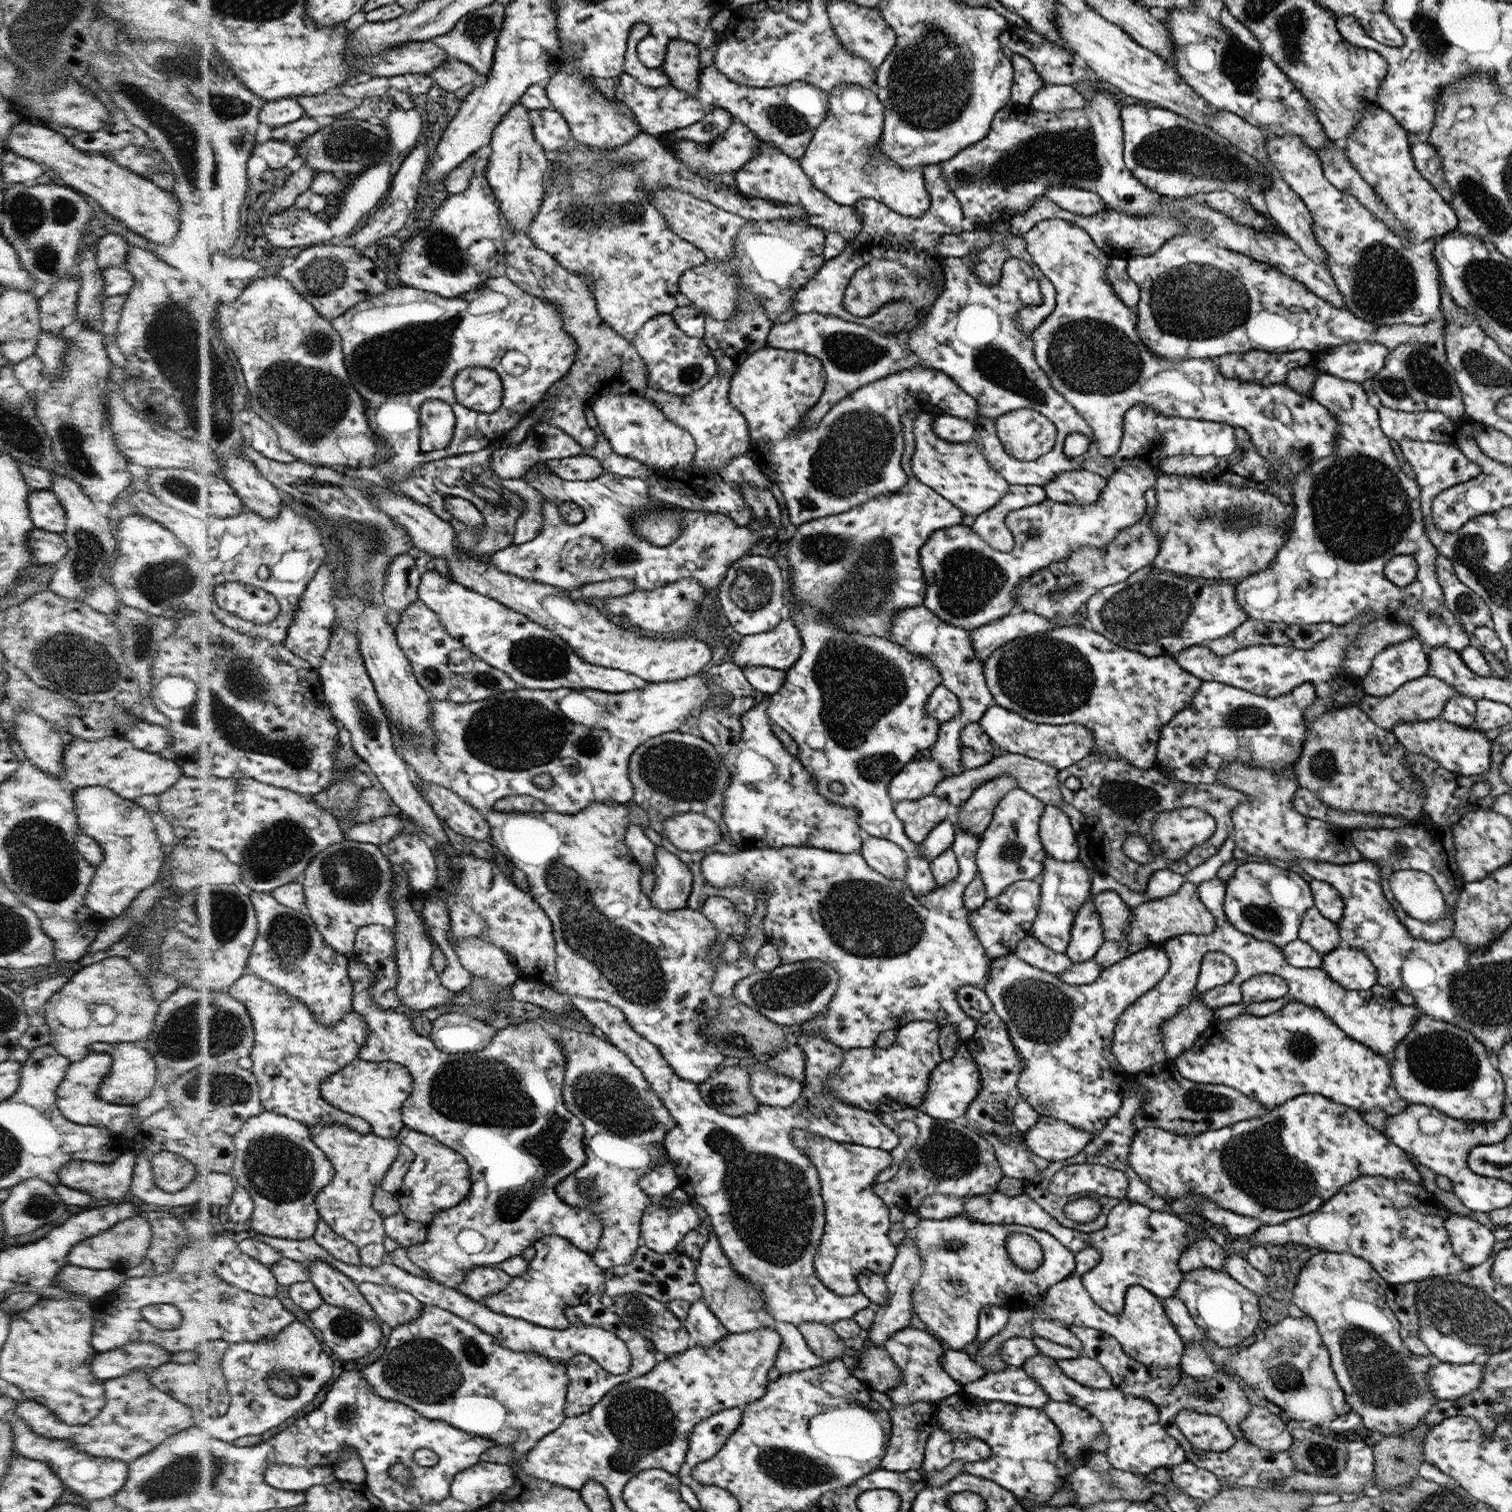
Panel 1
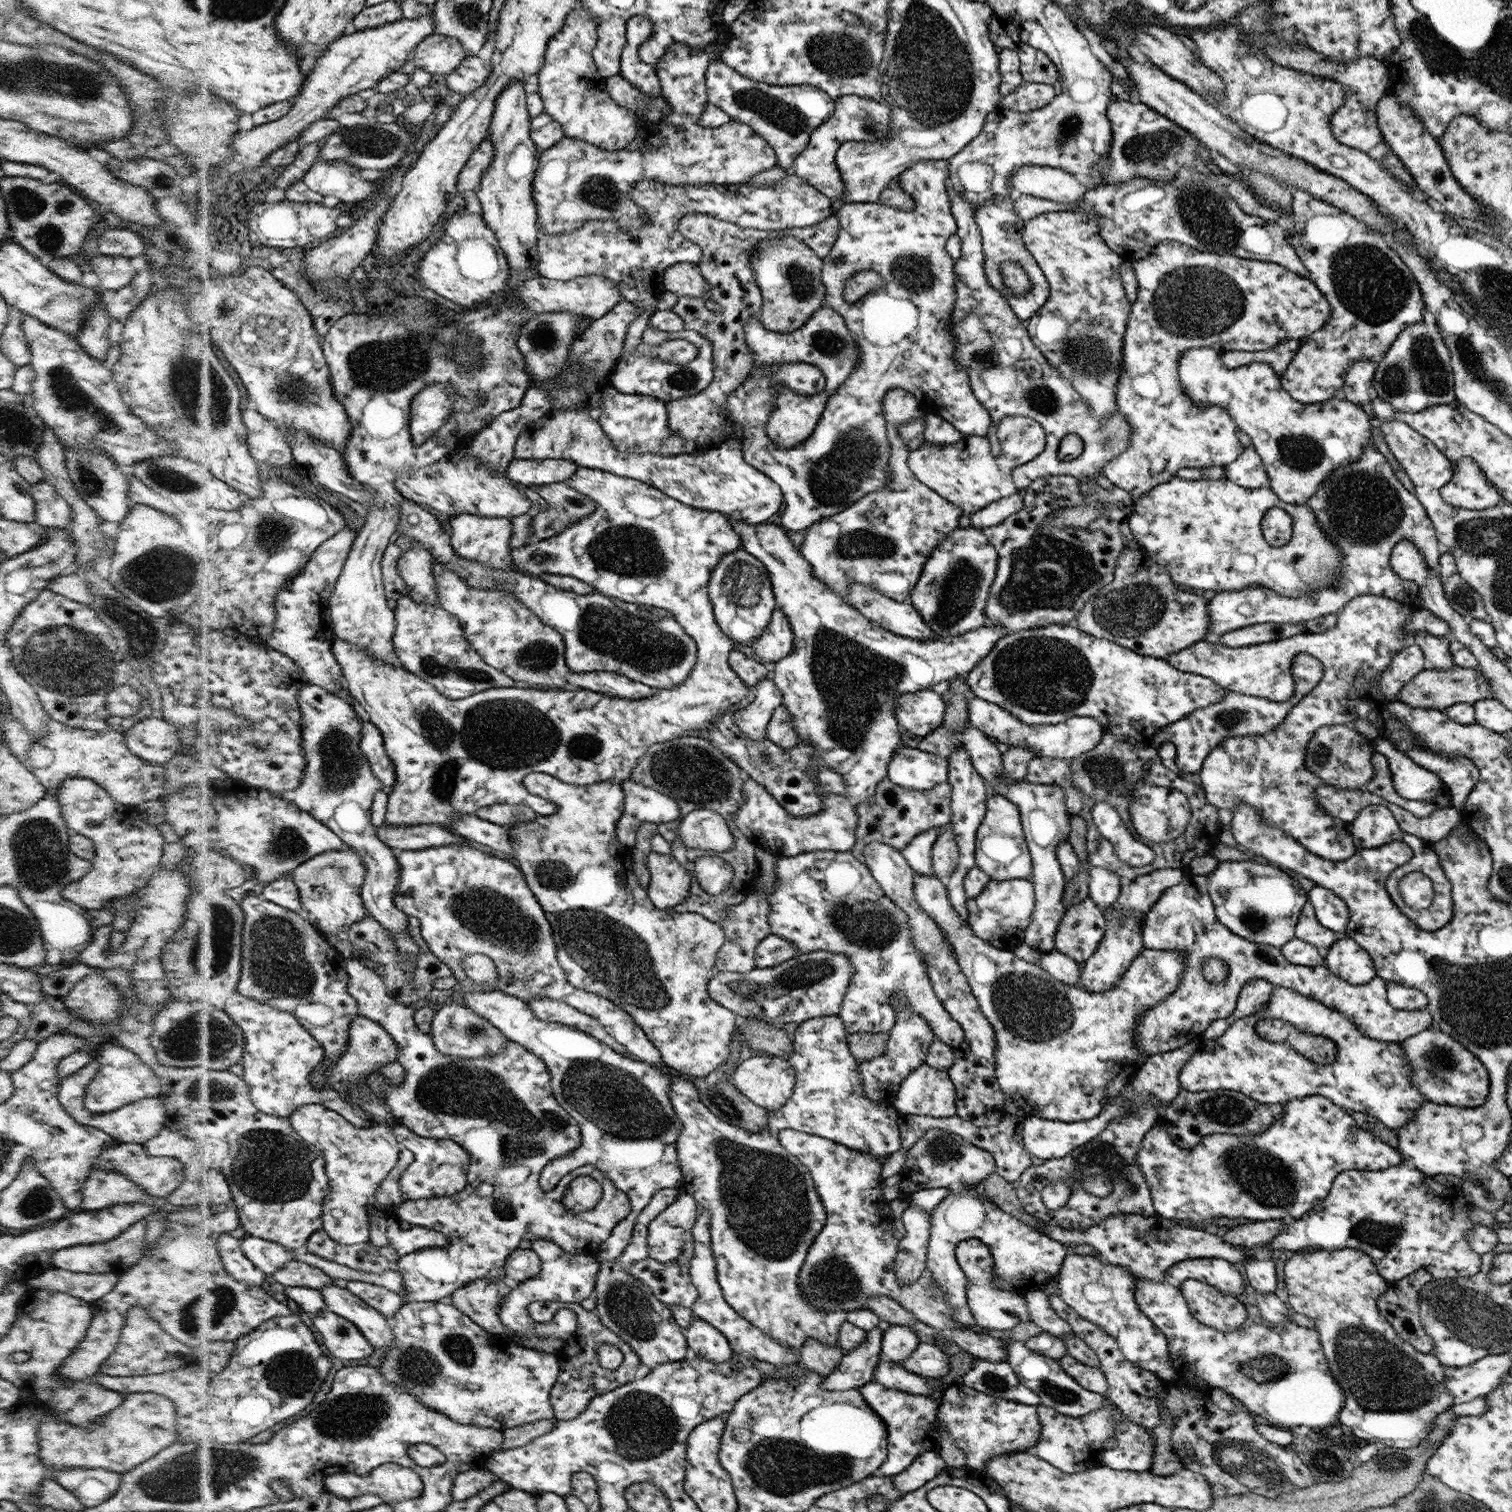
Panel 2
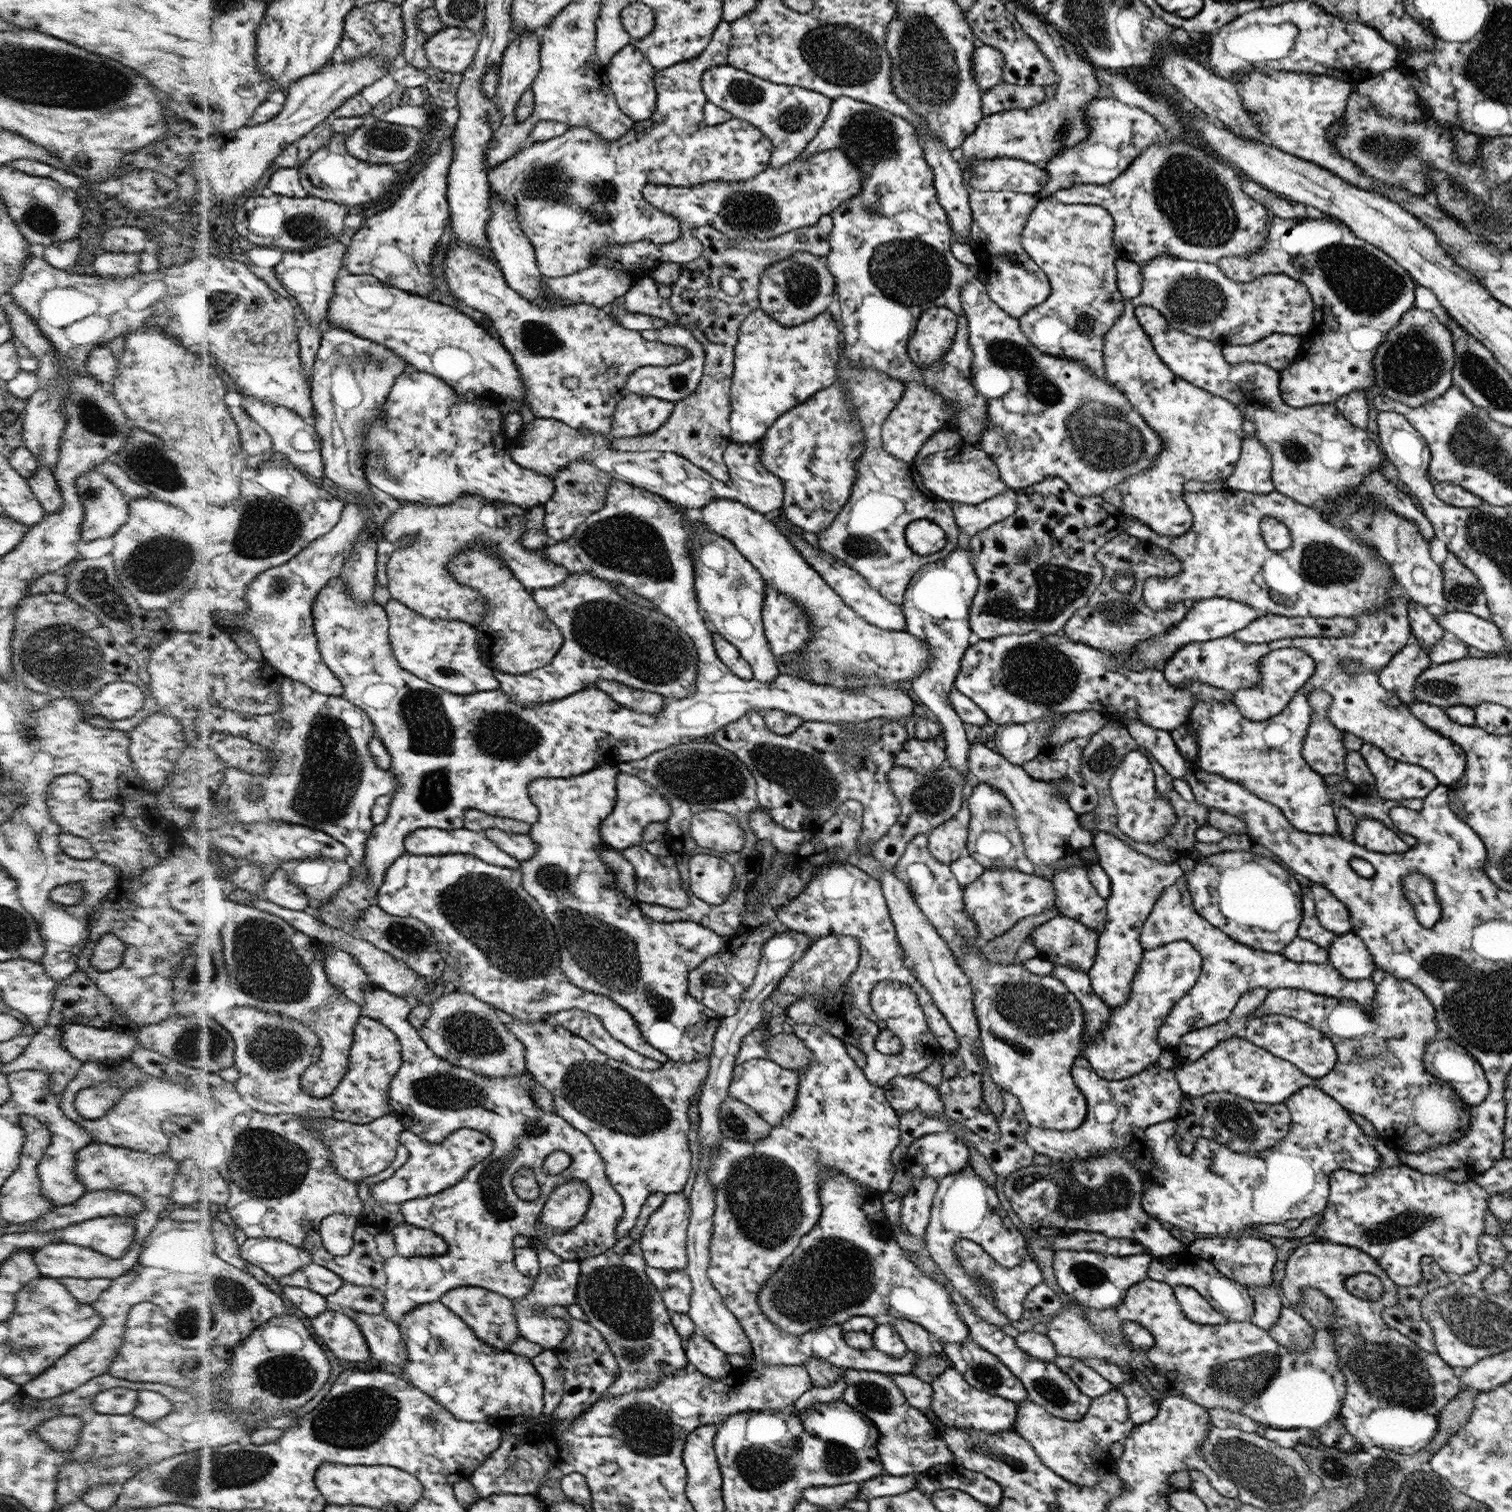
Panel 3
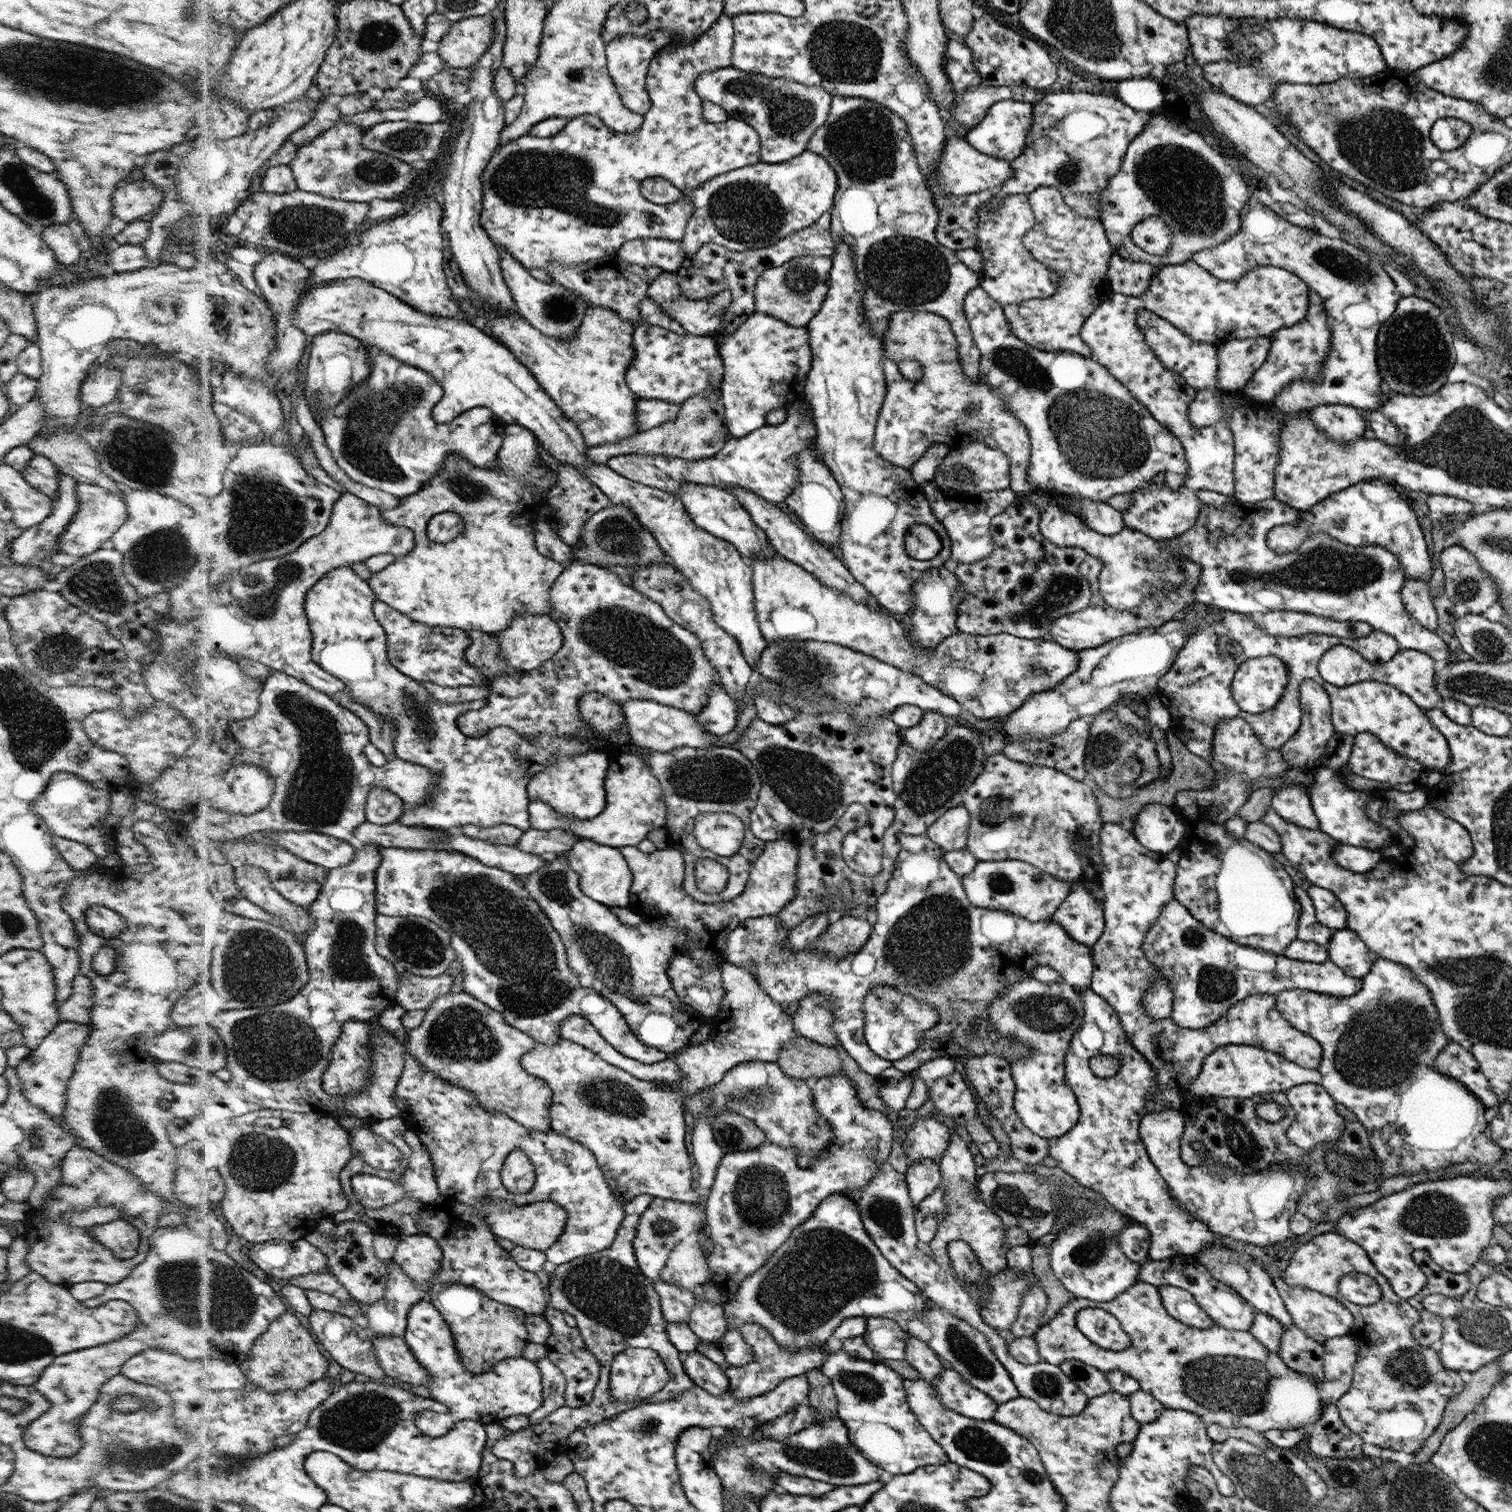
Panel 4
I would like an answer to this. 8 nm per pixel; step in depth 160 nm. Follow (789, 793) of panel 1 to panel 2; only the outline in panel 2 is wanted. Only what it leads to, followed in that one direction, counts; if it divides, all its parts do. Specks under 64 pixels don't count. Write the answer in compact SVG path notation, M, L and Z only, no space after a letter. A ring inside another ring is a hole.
M772 676L753 687L752 702L733 710L735 723L757 743L767 740L767 724L778 706L784 704L783 694L776 688ZM743 772L745 781L745 803L735 816L736 826L744 836L756 847L769 850L774 856L796 856L803 852L814 851L850 851L854 846L855 830L859 824L859 816L855 812L854 801L850 798L829 792L821 792L823 796L822 810L808 816L794 816L775 797Z

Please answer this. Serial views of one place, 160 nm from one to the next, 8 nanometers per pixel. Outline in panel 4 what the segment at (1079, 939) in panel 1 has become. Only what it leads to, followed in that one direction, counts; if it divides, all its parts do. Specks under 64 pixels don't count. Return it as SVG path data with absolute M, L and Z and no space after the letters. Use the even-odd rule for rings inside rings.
M924 835L899 836L900 852L898 863L891 879L887 882L886 892L878 897L874 911L876 917L871 924L871 935L866 944L858 952L843 956L835 961L830 955L821 955L814 949L814 944L797 953L785 952L785 943L789 940L789 931L778 915L768 915L743 920L740 926L728 935L726 962L743 967L753 964L755 977L764 992L786 1011L796 1011L806 995L824 993L830 996L831 1007L835 1014L835 1024L832 1026L840 1040L840 1045L868 1074L876 1077L887 1068L895 1068L909 1073L922 1063L936 1058L954 1058L959 1054L973 1054L981 1057L996 1055L1007 1061L1018 1060L1029 1054L1028 1045L1011 1041L996 1031L991 1031L986 1016L986 1010L999 996L1007 994L1007 986L1021 978L1030 977L1038 966L1048 966L1056 970L1064 978L1066 984L1075 988L1084 988L1091 984L1091 976L1095 972L1095 960L1092 958L1090 946L1080 944L1067 935L1062 924L1056 924L1051 919L1036 922L1024 917L989 908L976 907L967 897L963 888L962 878L945 861L944 853L930 837ZM887 984L893 986L900 994L909 994L921 1002L925 1002L939 1016L935 1027L921 1034L921 1043L917 1049L903 1059L887 1063L884 1057L864 1050L864 1029L866 1016L864 1014L865 998L875 986ZM834 1002L834 1003L832 1003ZM975 1020L976 1029L970 1030L970 1022Z

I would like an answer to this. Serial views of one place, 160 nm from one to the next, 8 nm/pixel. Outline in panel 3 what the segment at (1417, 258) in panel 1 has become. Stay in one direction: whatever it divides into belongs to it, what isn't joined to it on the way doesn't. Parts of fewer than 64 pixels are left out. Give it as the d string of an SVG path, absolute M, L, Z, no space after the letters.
M1320 213L1320 250L1314 252L1314 254L1306 254L1306 256L1300 256L1300 254L1288 254L1286 250L1283 249L1283 241L1287 234L1290 233L1300 222L1302 222L1302 217L1297 219L1281 219L1276 217L1270 221L1269 231L1266 235L1266 240L1261 246L1259 251L1256 251L1254 254L1246 256L1227 256L1222 258L1220 261L1215 264L1220 266L1220 269L1224 270L1224 275L1228 279L1235 280L1236 282L1250 282L1251 280L1258 279L1258 277L1270 274L1270 273L1284 273L1288 277L1295 278L1296 280L1303 281L1307 288L1310 290L1311 296L1314 298L1315 310L1314 313L1314 326L1311 327L1310 331L1307 331L1306 334L1301 336L1302 344L1299 349L1299 354L1295 356L1295 359L1283 369L1279 375L1279 387L1282 389L1282 397L1286 405L1292 406L1292 408L1302 408L1308 406L1313 406L1314 404L1335 404L1338 399L1351 394L1354 391L1358 390L1367 390L1373 384L1376 384L1375 376L1375 356L1378 354L1380 346L1382 346L1385 341L1385 336L1387 332L1395 325L1399 323L1401 316L1414 304L1414 279L1410 277L1408 271L1404 271L1404 268L1400 267L1393 260L1391 256L1388 256L1385 252L1382 252L1379 248L1376 248L1373 244L1367 243L1365 240L1358 238L1350 228L1348 228L1342 221L1334 219L1330 214Z

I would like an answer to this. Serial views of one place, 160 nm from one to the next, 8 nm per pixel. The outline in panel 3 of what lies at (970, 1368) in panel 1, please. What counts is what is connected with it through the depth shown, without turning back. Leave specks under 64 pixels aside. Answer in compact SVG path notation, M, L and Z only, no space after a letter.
M796 1022L793 1033L801 1038L814 1054L811 1063L798 1070L801 1082L794 1111L782 1121L780 1127L772 1127L768 1137L756 1143L724 1137L719 1146L714 1148L714 1163L708 1171L716 1201L708 1276L711 1277L711 1283L723 1295L727 1307L735 1313L739 1323L743 1325L744 1332L751 1340L753 1350L751 1360L756 1363L767 1364L768 1367L773 1364L801 1366L812 1358L823 1358L842 1369L880 1372L885 1375L909 1374L914 1370L914 1363L920 1359L911 1350L908 1350L902 1358L892 1358L874 1347L865 1351L856 1350L844 1340L844 1332L840 1324L820 1327L796 1336L780 1330L760 1310L758 1297L760 1287L763 1287L772 1273L783 1264L783 1260L795 1251L804 1236L808 1235L822 1218L823 1203L820 1198L822 1173L826 1169L834 1173L844 1173L860 1186L867 1186L870 1190L887 1191L894 1182L896 1172L892 1166L892 1150L901 1140L899 1116L895 1108L892 1108L887 1100L883 1088L873 1085L863 1069L852 1060L844 1041L819 1024Z

